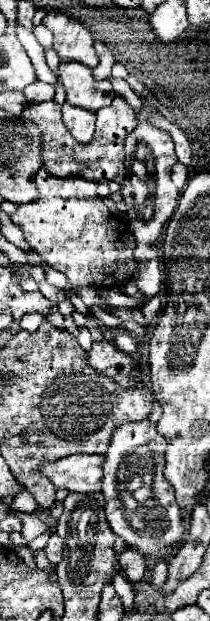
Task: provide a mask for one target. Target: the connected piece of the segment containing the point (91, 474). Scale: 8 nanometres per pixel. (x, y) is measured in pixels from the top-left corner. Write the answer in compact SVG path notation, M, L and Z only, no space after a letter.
M68 455L52 463L44 463L38 473L48 477L56 489L70 493L100 491L104 455Z

